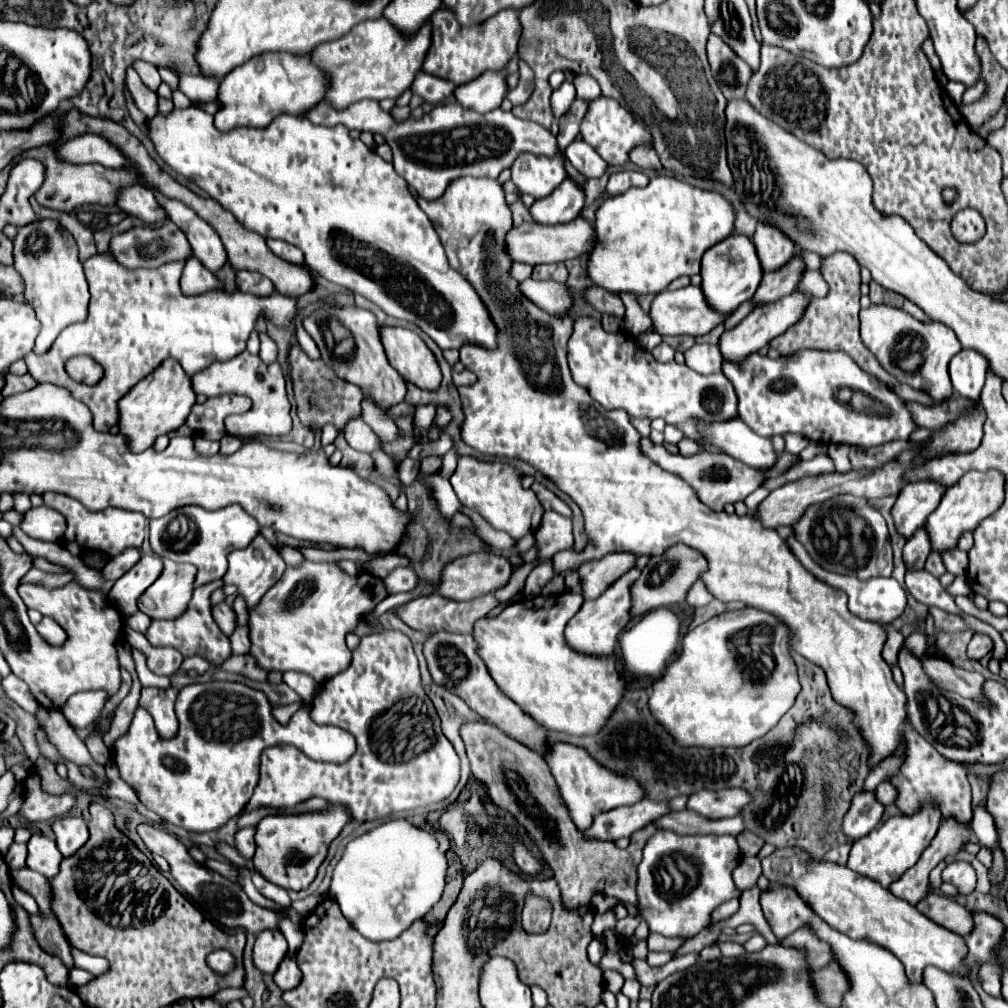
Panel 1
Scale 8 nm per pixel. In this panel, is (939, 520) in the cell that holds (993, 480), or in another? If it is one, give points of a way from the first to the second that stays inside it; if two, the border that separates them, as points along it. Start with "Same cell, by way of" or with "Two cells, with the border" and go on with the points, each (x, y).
Same cell, by way of (965, 507), (939, 516)

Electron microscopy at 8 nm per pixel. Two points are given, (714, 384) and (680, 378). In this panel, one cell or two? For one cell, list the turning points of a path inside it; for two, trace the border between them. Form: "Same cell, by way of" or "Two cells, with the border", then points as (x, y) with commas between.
Same cell, by way of (697, 382)

